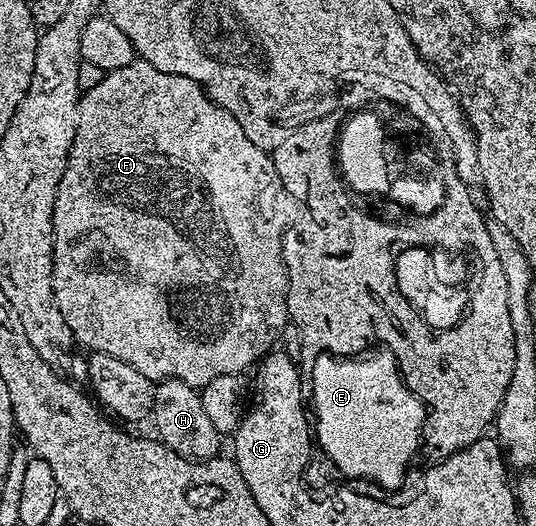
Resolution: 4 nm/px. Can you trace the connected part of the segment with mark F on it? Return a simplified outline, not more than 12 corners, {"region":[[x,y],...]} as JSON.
{"region":[[190,77],[83,92],[52,222],[73,340],[240,428],[289,196]]}

